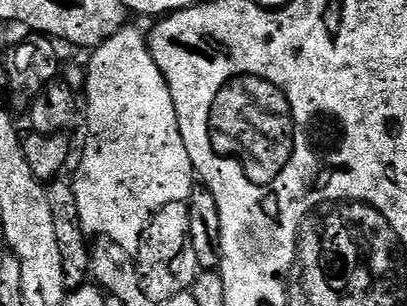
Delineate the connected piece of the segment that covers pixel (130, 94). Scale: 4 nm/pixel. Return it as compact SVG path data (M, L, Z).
M126 26L92 49L90 56L89 113L83 116L89 123L89 137L81 156L81 173L71 180L75 202L79 202L79 218L86 233L119 242L123 250L136 253L154 214L171 202L188 201L193 195L193 163L179 130L169 83L153 56L146 33L144 36L139 29Z

